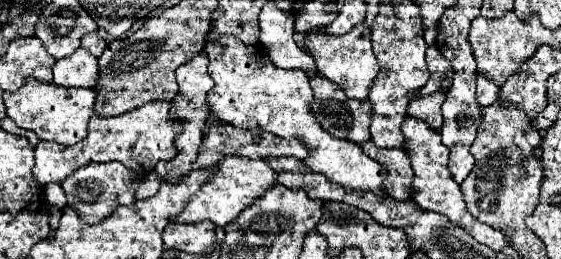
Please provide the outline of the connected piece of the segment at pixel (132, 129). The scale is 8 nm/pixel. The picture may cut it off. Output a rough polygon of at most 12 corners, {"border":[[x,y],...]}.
{"border":[[152,101],[94,115],[74,145],[38,141],[34,179],[60,183],[82,165],[118,161],[150,173],[176,157],[178,121]]}

